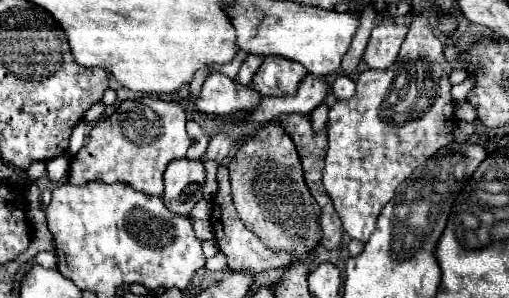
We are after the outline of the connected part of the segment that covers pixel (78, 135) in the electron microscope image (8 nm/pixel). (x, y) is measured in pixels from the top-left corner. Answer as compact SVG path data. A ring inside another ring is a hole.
M80 121L76 127L74 127L74 131L72 131L72 135L70 135L70 147L68 147L68 153L74 157L78 151L80 151L80 147L84 145L84 139L86 139L86 135L88 135L88 129L90 129L90 125L88 123L84 123L84 121Z

